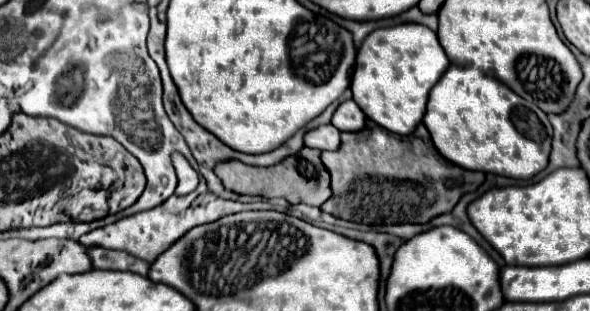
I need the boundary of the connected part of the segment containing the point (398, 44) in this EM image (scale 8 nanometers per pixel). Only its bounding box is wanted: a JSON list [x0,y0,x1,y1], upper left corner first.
[351,24,451,136]

